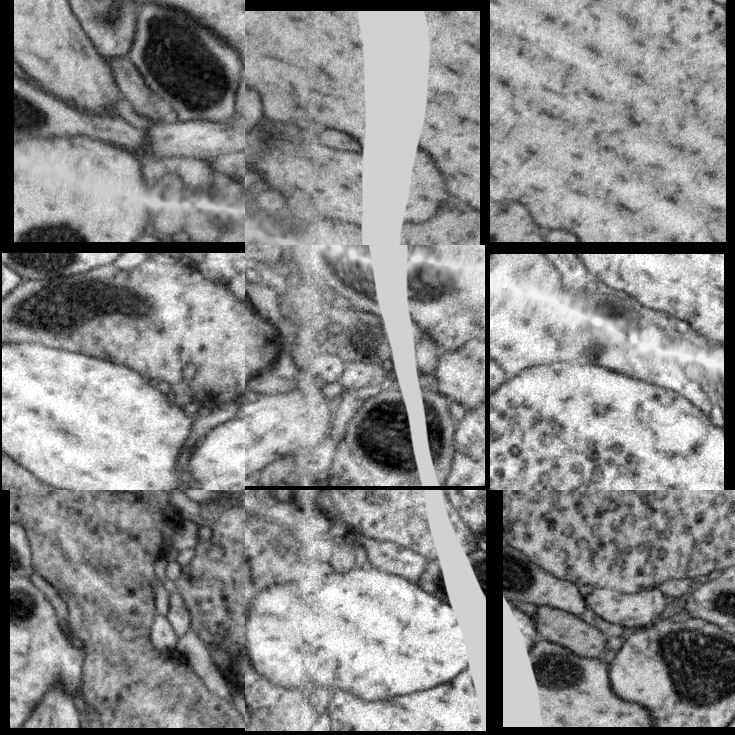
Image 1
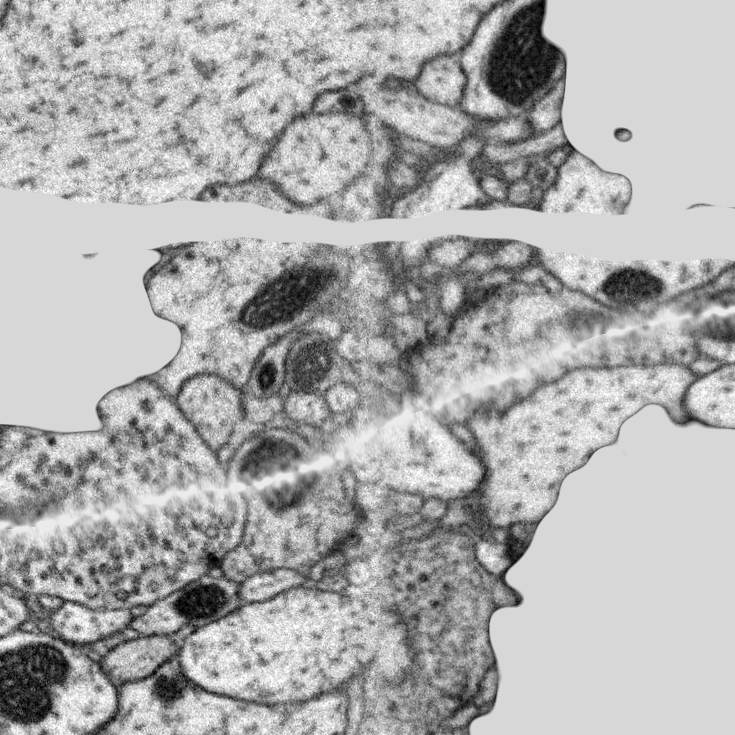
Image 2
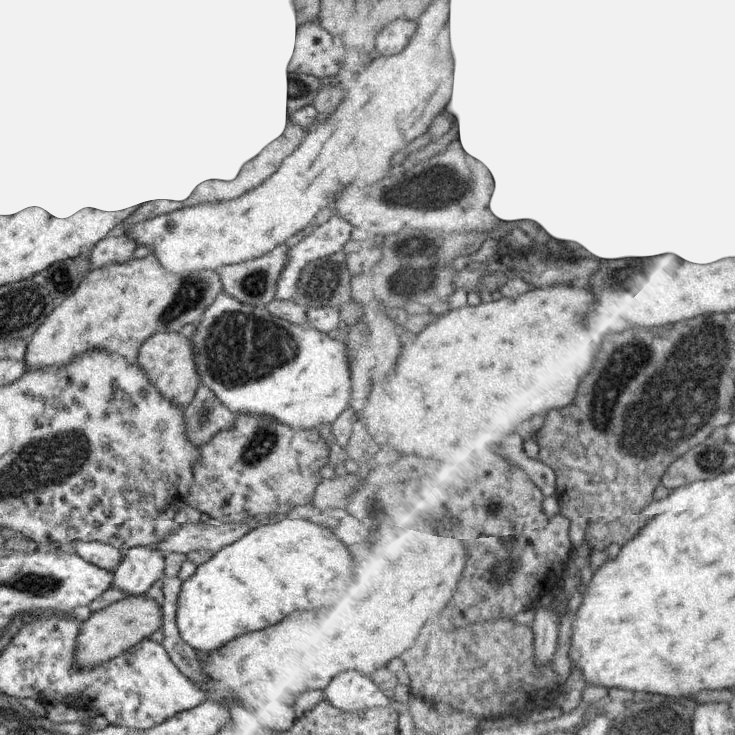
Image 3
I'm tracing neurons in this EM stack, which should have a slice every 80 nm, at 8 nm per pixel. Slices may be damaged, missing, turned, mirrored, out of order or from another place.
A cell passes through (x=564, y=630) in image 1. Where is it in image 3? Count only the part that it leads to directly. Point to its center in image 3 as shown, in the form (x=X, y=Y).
(x=131, y=620)

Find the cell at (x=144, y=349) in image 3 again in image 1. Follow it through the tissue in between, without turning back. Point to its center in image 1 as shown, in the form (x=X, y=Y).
(x=468, y=375)

